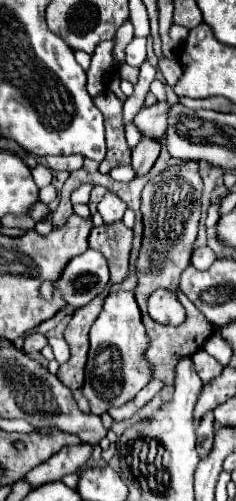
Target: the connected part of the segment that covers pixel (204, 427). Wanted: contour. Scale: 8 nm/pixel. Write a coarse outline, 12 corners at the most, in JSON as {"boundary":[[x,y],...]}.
{"boundary":[[208,412],[196,426],[200,458],[208,456],[214,440]]}

